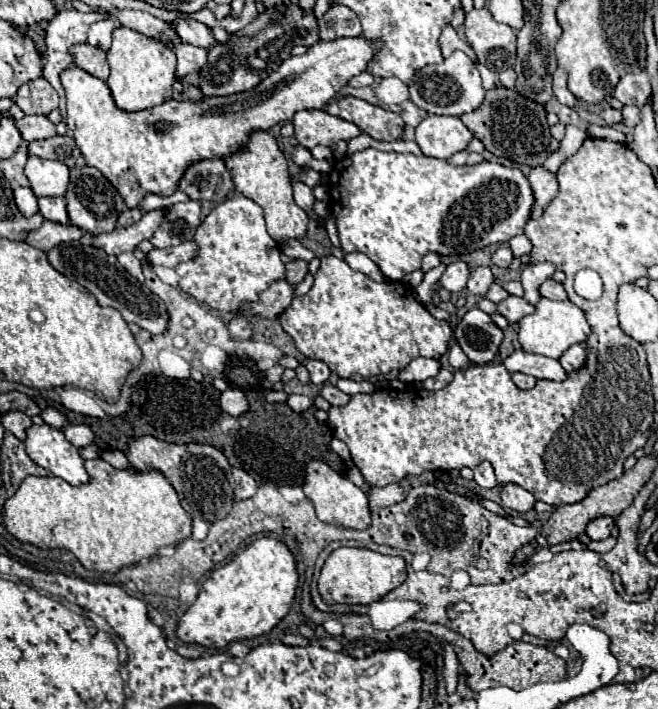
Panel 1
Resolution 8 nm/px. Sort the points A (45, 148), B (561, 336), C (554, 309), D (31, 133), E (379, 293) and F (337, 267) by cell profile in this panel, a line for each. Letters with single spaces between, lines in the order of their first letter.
A
B C
D
E F

